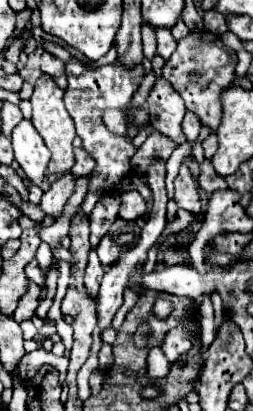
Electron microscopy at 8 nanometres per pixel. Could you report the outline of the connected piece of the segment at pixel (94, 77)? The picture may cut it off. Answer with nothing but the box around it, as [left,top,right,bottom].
[65,56,143,198]

